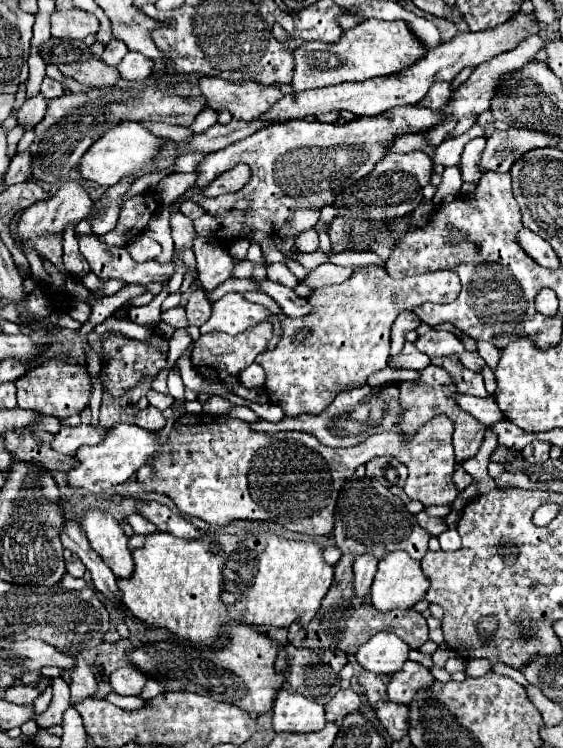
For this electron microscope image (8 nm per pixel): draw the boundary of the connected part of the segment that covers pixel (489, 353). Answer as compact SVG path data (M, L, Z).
M477 342L477 352L485 358L485 362L487 362L487 366L491 368L491 370L495 370L497 368L497 362L499 362L499 350L491 344L491 342Z

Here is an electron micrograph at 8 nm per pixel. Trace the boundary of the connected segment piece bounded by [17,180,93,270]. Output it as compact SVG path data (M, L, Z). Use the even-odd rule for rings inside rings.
M71 180L67 184L61 184L61 188L57 190L57 194L53 194L49 200L37 202L31 208L27 208L19 222L17 222L17 236L21 238L21 246L17 248L25 248L25 250L35 250L43 260L49 258L49 262L57 262L57 266L63 266L63 232L73 226L79 224L91 210L91 200L89 194L79 186L79 182Z

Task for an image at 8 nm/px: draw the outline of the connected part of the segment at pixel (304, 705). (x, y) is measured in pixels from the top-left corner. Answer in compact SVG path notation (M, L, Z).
M283 686L275 698L273 706L273 730L279 732L317 732L327 724L323 706L317 704L315 700L309 700L301 694L295 694L289 686Z

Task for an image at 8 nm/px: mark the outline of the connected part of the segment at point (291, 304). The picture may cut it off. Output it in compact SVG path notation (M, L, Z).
M261 280L259 284L261 284L261 290L263 290L265 294L269 294L269 296L283 308L283 312L285 312L287 316L299 318L299 316L309 314L309 310L311 310L309 300L297 296L291 288L285 288L285 286L281 286L281 284L277 284L277 282L271 282L271 280Z

